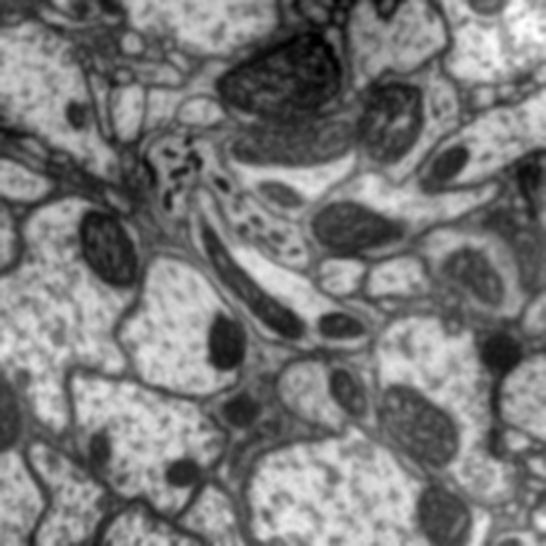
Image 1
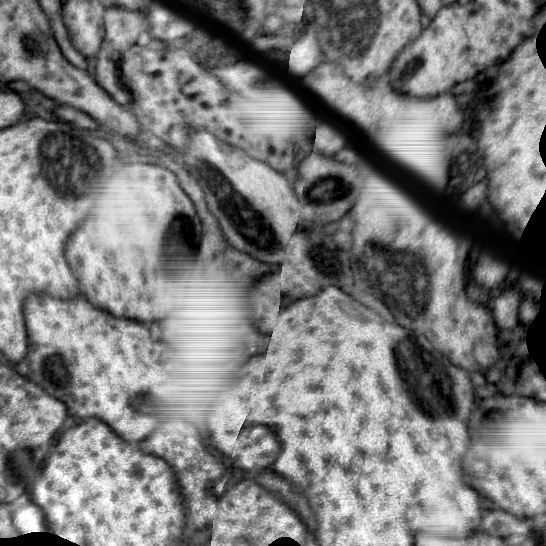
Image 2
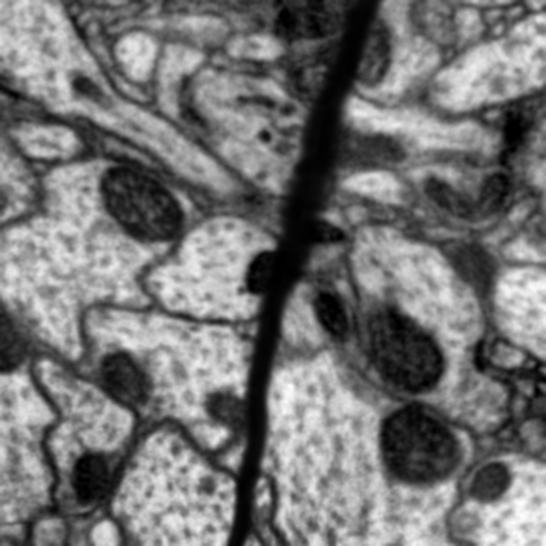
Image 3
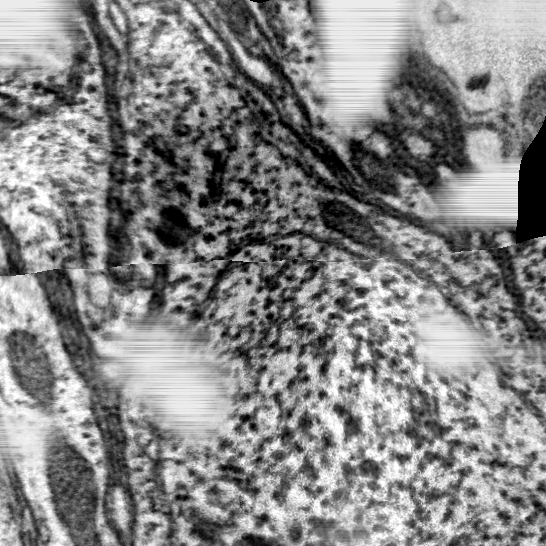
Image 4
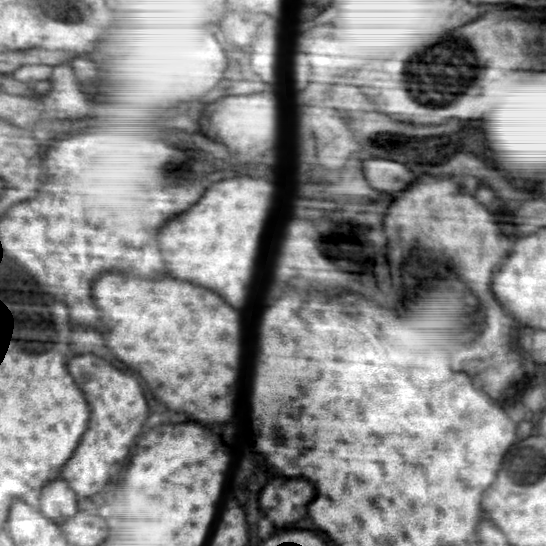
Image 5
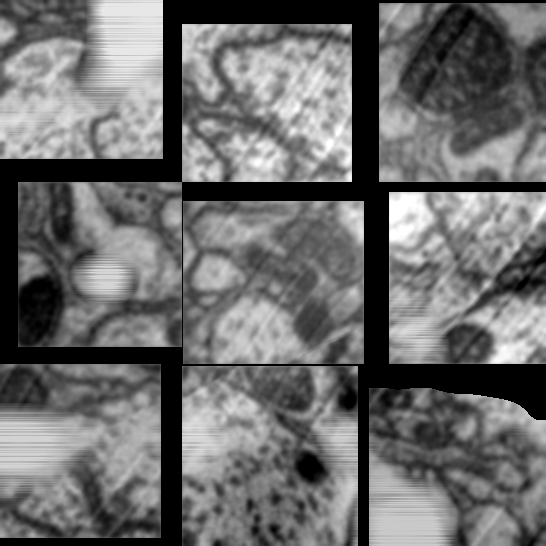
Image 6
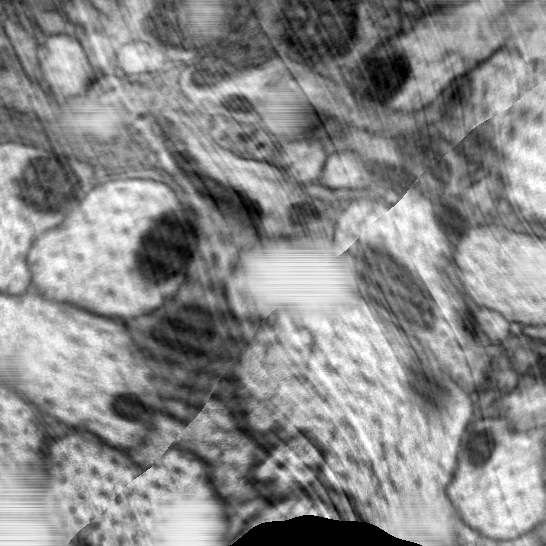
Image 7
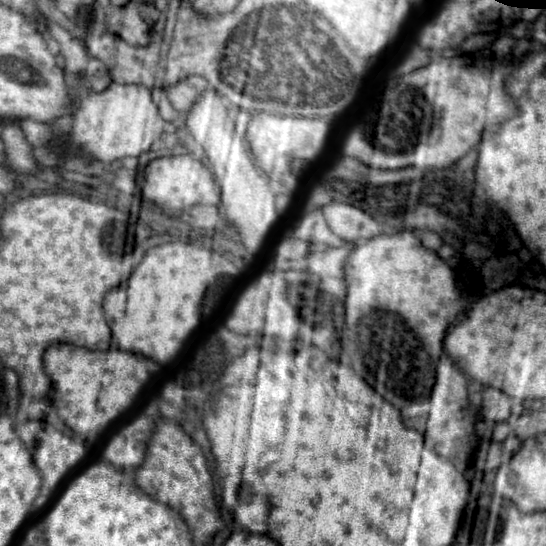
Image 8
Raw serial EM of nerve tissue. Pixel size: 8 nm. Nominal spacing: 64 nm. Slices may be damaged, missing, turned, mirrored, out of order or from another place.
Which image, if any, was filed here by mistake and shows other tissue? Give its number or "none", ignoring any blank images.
4

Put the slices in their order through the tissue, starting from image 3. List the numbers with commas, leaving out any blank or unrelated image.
3, 2, 1, 7, 6, 8, 5

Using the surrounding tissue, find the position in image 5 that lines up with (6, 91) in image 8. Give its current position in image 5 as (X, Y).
(54, 32)

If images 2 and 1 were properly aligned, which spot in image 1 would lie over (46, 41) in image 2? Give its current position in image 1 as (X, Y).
(89, 121)

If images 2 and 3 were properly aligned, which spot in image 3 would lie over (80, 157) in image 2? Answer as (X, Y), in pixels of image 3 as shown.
(152, 200)

